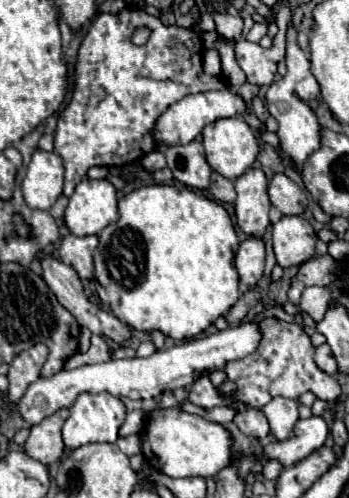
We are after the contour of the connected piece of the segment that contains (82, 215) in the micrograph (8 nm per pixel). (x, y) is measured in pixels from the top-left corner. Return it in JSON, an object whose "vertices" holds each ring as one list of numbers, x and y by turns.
{"vertices":[[81,180,69,198,67,210,65,210,65,226,71,230,75,236,89,236,89,234,99,234,105,226,117,222,117,192,115,186,109,180]]}

